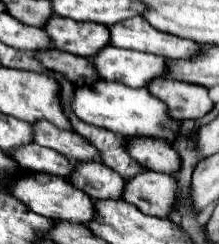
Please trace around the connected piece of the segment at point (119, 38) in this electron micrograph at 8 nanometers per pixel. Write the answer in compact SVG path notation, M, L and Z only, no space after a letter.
M144 16L128 18L110 26L112 46L150 52L164 58L196 58L200 46L192 40L182 40L168 32L156 30Z

